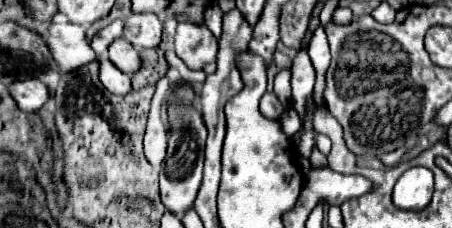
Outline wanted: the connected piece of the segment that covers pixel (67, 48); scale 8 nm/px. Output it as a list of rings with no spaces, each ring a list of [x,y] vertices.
[[[54,22],[48,30],[46,42],[52,50],[52,56],[56,58],[60,72],[72,72],[80,68],[82,64],[88,64],[96,58],[92,52],[88,40],[86,40],[86,28],[76,26],[70,22]]]

